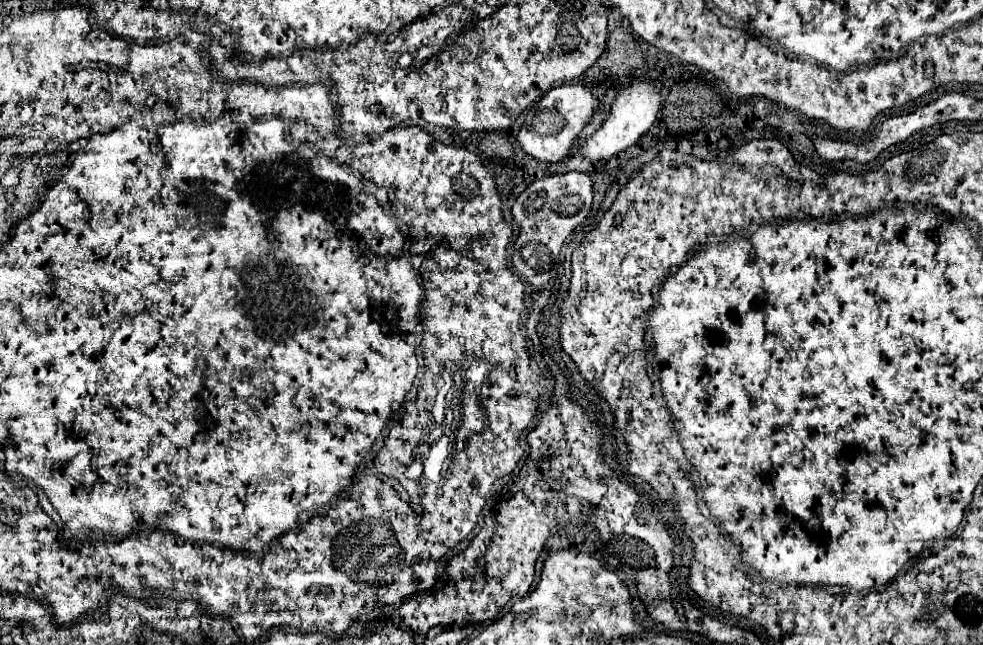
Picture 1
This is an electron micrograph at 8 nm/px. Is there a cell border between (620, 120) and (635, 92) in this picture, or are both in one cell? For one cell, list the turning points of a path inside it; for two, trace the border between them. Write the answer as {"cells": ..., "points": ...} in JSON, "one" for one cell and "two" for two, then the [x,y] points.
{"cells":"one","points":[[636,109]]}

